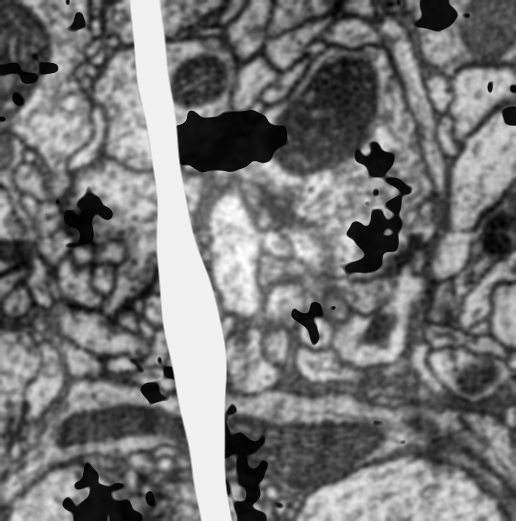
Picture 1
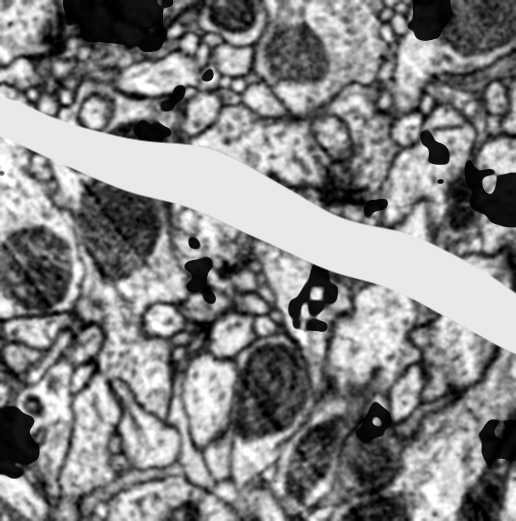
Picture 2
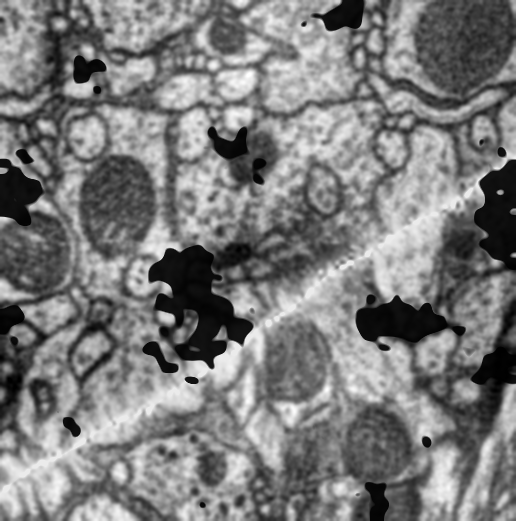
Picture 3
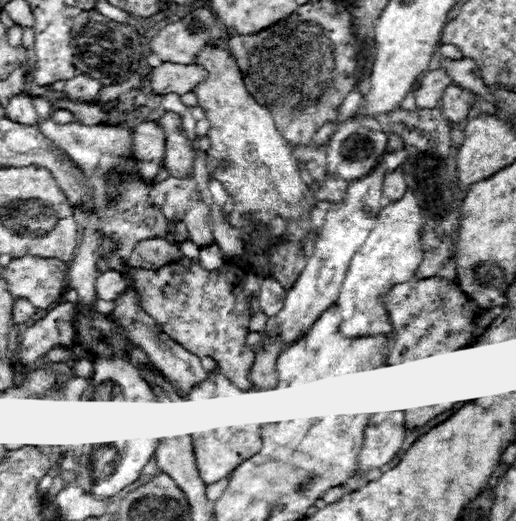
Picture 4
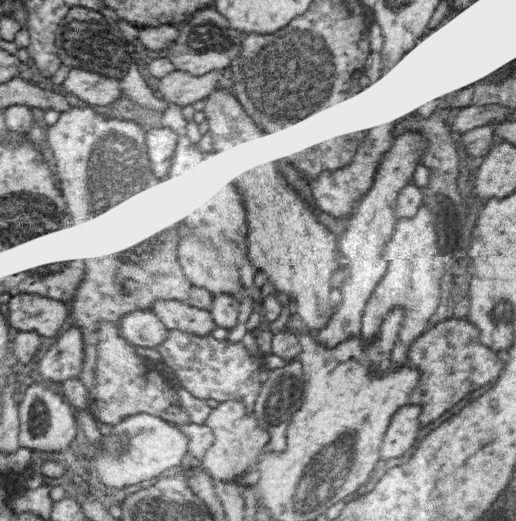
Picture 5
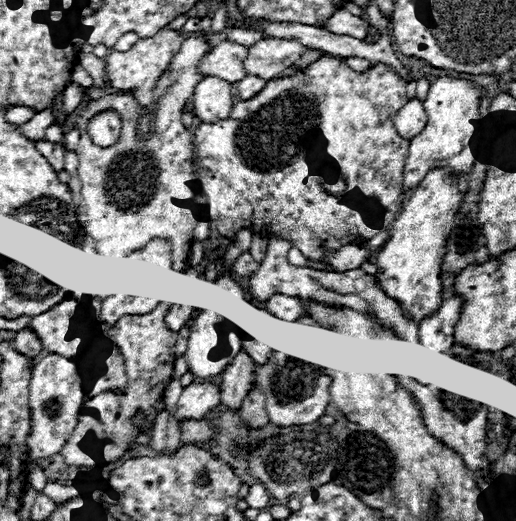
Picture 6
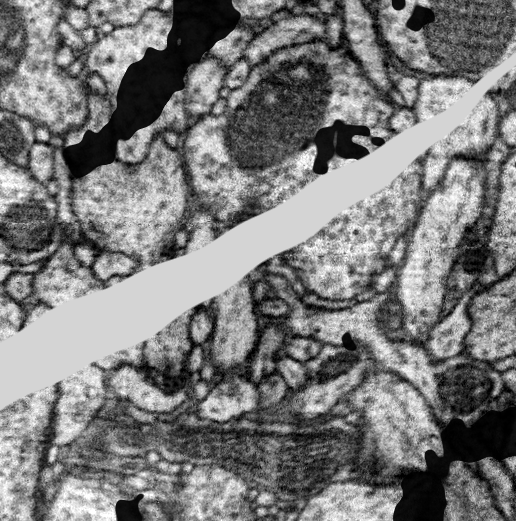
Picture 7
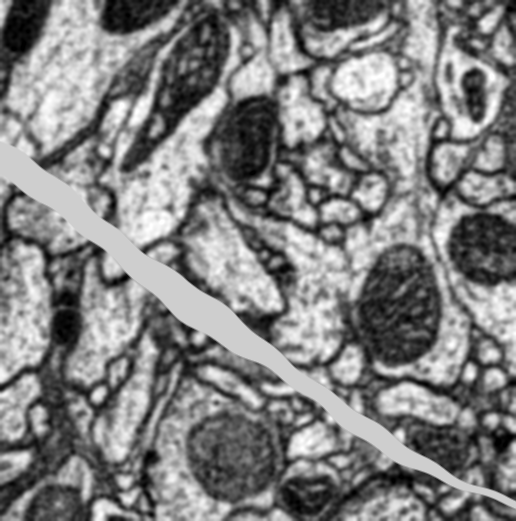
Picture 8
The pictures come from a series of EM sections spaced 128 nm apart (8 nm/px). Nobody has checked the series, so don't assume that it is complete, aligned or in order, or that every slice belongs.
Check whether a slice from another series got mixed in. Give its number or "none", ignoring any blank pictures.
none

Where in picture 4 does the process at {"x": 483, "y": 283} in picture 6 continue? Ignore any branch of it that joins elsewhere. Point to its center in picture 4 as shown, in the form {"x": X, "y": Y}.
{"x": 432, "y": 316}

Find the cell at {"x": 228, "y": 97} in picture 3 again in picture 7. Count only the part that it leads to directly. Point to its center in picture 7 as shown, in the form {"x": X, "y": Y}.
{"x": 299, "y": 30}

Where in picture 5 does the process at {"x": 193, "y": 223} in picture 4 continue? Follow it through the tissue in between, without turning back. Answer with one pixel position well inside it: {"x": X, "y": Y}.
{"x": 226, "y": 312}

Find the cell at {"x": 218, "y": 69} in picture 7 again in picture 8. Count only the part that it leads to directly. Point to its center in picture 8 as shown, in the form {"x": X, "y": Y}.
{"x": 344, "y": 370}

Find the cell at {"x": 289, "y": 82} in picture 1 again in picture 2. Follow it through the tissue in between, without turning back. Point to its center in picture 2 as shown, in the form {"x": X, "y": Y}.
{"x": 259, "y": 98}

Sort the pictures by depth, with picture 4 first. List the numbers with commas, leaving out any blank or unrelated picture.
4, 5, 8, 2, 3, 6, 7, 1

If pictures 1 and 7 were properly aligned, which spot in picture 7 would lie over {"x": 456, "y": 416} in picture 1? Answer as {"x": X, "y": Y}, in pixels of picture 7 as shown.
{"x": 440, "y": 423}

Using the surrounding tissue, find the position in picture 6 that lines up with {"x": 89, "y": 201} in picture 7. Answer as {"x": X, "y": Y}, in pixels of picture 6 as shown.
{"x": 102, "y": 195}

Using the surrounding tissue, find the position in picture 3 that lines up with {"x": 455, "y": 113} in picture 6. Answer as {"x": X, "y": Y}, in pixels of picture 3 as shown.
{"x": 441, "y": 135}

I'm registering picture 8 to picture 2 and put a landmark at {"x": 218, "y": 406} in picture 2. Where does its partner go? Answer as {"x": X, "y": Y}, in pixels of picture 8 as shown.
{"x": 291, "y": 121}

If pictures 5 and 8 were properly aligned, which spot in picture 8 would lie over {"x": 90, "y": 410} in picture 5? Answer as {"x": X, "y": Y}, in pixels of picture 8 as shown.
{"x": 429, "y": 103}

